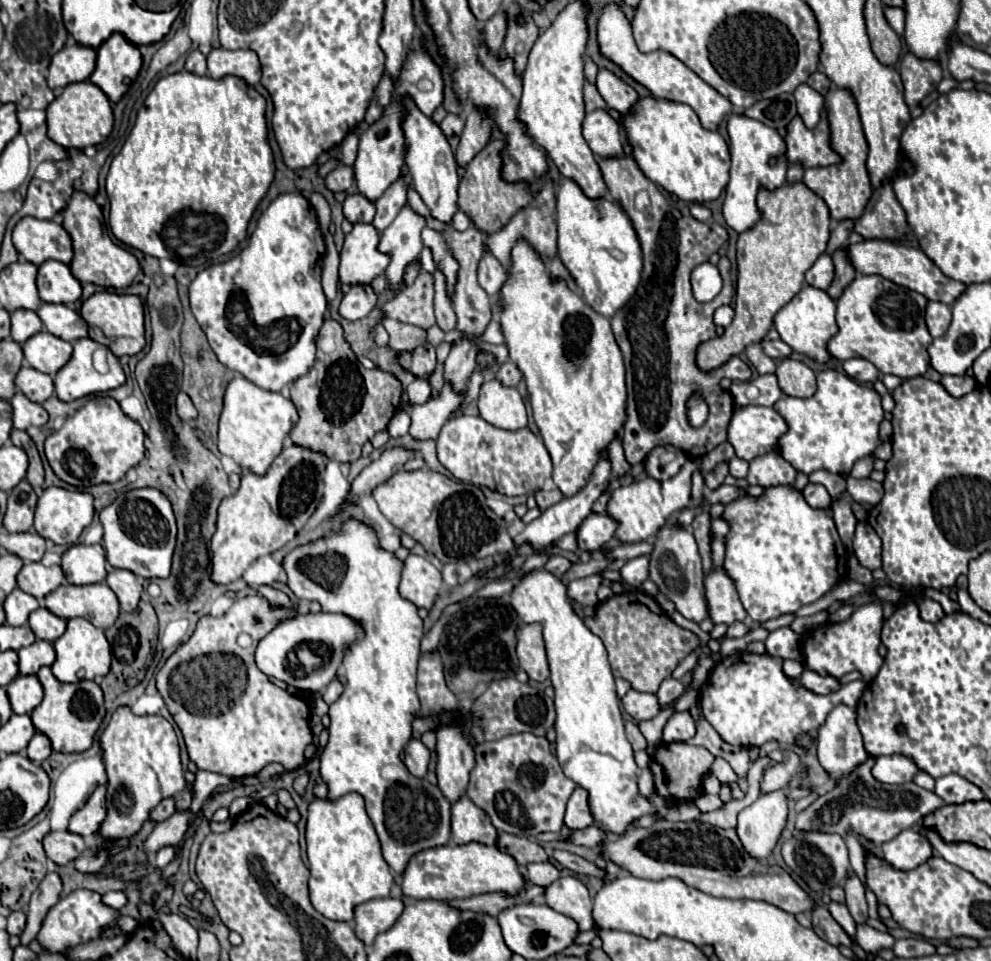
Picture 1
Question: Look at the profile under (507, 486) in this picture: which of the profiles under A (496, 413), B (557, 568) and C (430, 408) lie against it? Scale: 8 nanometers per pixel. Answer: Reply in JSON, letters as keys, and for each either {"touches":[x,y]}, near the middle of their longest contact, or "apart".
{"A":{"touches":[498,427]},"B":"apart","C":{"touches":[444,423]}}

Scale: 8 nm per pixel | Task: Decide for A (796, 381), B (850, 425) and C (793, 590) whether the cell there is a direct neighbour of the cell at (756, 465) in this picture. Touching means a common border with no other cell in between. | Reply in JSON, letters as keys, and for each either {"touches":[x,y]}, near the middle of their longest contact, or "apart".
{"A":"apart","B":{"touches":[787,460]},"C":{"touches":[777,484]}}

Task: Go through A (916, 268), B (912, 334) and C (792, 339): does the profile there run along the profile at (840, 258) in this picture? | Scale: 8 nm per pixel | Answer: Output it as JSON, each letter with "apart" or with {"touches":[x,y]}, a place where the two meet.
{"A":{"touches":[849,260]},"B":{"touches":[846,287]},"C":{"touches":[829,296]}}

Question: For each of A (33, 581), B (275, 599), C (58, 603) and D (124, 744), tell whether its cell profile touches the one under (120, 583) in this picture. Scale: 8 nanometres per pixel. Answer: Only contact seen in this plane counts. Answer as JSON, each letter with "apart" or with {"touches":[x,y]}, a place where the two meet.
{"A":"apart","B":"apart","C":{"touches":[114,593]},"D":"apart"}

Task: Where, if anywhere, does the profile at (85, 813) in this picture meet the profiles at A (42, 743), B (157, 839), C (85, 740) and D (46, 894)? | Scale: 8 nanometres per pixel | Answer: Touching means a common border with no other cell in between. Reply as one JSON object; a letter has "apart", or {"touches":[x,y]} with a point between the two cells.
{"A":"apart","B":"apart","C":"apart","D":"apart"}

